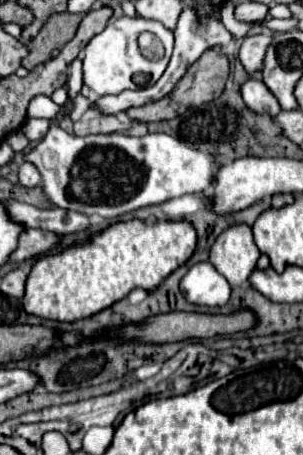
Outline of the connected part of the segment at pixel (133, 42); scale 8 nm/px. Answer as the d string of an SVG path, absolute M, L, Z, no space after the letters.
M122 16L112 20L100 34L96 34L84 48L84 84L96 94L118 94L126 88L136 88L132 76L138 72L150 74L156 82L168 66L172 55L174 34L164 24L146 18Z

